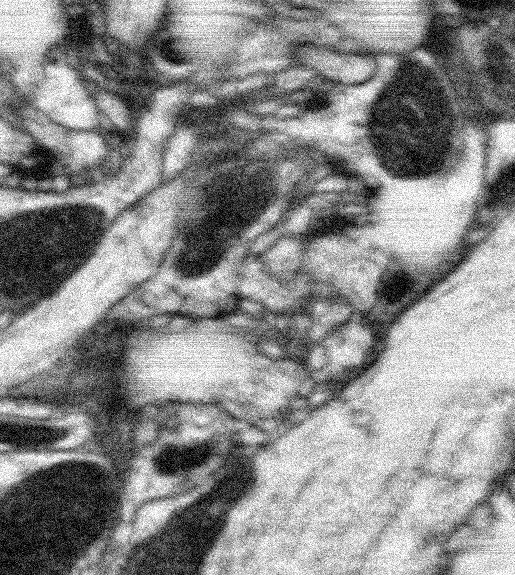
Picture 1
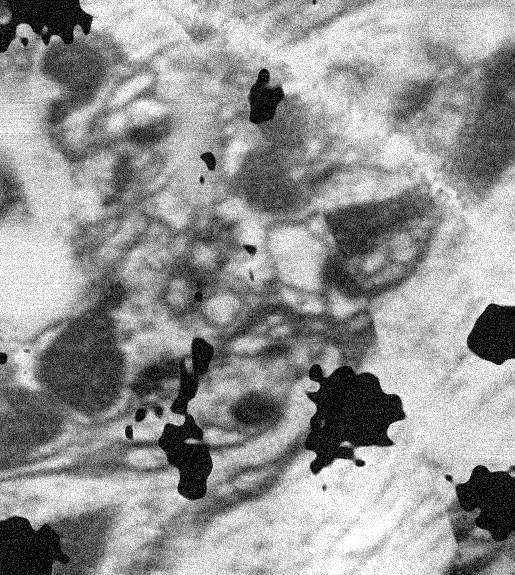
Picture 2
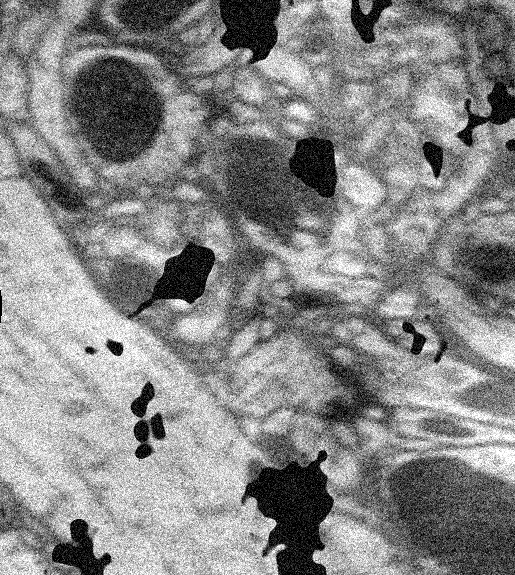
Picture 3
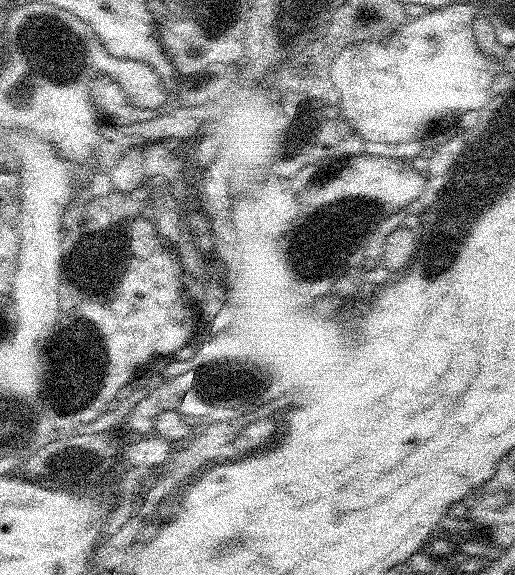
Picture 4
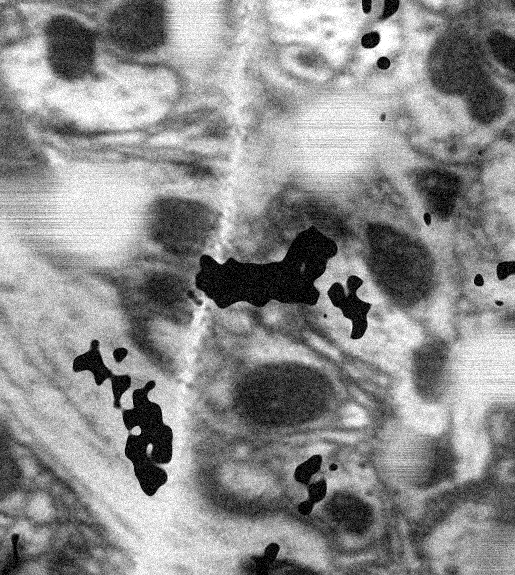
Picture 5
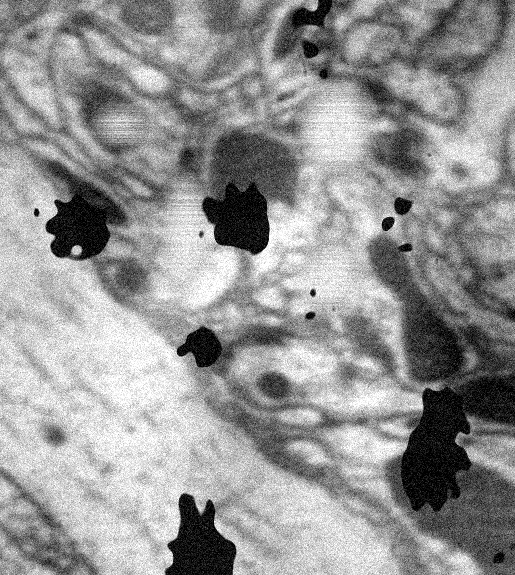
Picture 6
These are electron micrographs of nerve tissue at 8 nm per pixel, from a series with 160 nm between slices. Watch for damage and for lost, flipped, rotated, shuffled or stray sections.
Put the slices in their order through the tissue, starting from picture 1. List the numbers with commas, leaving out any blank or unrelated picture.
1, 3, 6, 2, 4, 5

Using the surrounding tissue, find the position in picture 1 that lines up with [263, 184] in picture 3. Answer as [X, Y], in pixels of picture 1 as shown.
[253, 177]

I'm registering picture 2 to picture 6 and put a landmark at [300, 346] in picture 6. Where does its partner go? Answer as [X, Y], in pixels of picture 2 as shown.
[229, 369]

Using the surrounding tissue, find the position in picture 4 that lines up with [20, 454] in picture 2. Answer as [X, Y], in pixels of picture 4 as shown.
[3, 452]

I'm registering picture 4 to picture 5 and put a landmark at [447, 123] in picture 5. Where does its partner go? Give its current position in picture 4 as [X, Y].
[54, 118]

